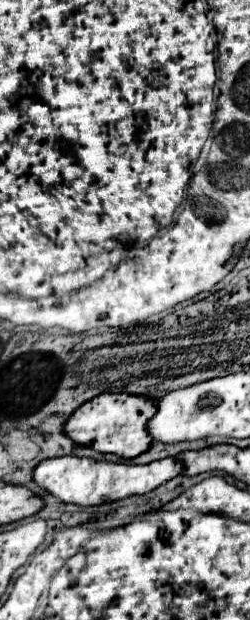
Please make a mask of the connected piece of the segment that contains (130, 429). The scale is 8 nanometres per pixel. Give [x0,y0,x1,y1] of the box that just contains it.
[66,393,156,459]

